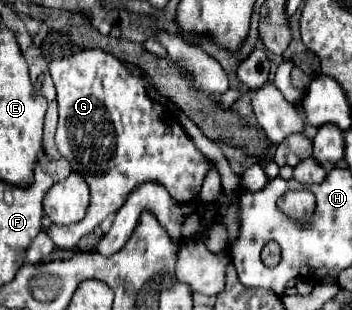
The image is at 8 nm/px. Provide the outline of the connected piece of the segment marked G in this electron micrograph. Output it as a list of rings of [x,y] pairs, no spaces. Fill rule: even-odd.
[[[83,49],[77,55],[53,59],[49,63],[49,71],[57,89],[57,101],[59,101],[59,125],[55,133],[55,143],[65,157],[73,171],[79,173],[89,189],[91,189],[91,205],[81,223],[61,227],[61,225],[49,225],[49,235],[53,237],[53,243],[59,249],[73,249],[79,239],[87,233],[91,233],[97,225],[103,223],[105,217],[111,213],[117,213],[117,209],[125,203],[125,197],[131,189],[135,189],[139,183],[145,181],[159,181],[163,183],[169,193],[179,201],[191,201],[201,191],[201,181],[207,173],[207,159],[205,155],[195,147],[191,137],[181,127],[175,111],[169,111],[165,103],[155,103],[149,95],[143,83],[129,75],[129,71],[123,67],[123,63],[101,51],[101,49]]]

